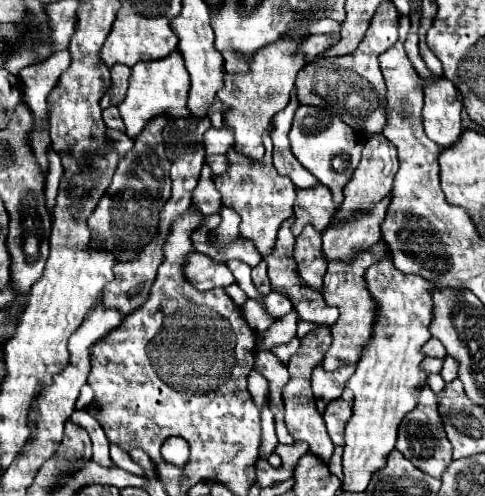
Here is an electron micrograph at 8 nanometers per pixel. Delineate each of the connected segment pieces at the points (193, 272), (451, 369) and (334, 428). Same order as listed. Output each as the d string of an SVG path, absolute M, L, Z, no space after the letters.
M188 253L182 271L186 273L186 279L192 281L192 285L202 291L234 283L234 275L224 263L216 263L202 253Z
M446 355L446 357L444 357L444 363L442 363L442 371L440 371L442 379L444 379L446 383L450 383L450 381L456 377L456 373L458 373L458 361L456 361L454 357Z
M344 397L330 401L324 411L324 423L328 427L328 435L334 445L342 445L342 431L346 421L350 419L352 413L352 401L346 401Z

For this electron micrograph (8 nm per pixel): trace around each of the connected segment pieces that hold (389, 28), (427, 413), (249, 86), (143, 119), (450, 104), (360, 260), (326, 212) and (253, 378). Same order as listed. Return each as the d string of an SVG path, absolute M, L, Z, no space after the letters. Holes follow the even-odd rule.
M384 1L382 5L378 5L366 35L354 53L344 57L322 57L314 63L308 63L296 77L298 101L302 105L330 109L346 125L358 129L358 133L366 137L382 133L382 129L386 127L386 85L378 67L378 55L394 45L394 41L398 41L398 17L400 15L394 3ZM336 93L346 99L344 105L336 103Z
M424 385L420 389L420 397L418 397L418 405L402 419L402 425L398 427L398 441L396 441L396 449L408 457L420 471L440 479L442 473L446 471L446 467L452 463L452 445L446 439L446 433L442 429L442 421L438 415L438 401L436 401L436 393Z
M282 37L276 43L266 45L252 57L250 71L246 75L226 73L224 89L220 89L218 99L224 105L224 121L234 131L234 139L236 139L234 151L242 153L242 157L250 157L252 161L262 159L264 155L262 135L268 129L274 113L282 111L290 103L294 77L304 67L304 55L298 53L303 40Z
M178 51L158 61L140 61L138 65L134 65L132 75L130 75L128 93L124 101L118 105L120 117L126 125L126 135L132 139L138 137L138 133L142 133L142 129L152 117L166 113L166 111L170 111L170 115L174 117L186 117L188 115L188 109L186 109L188 89L190 89L188 73L186 73L182 55Z
M446 77L440 79L422 79L424 107L422 107L422 123L426 135L438 143L440 147L450 147L458 141L460 127L460 111L462 103L458 99L458 91L452 81Z
M376 243L374 247L362 251L354 263L342 263L342 261L334 261L334 263L328 263L328 269L326 269L326 275L324 275L324 289L322 289L322 295L324 295L324 301L332 307L338 307L340 311L340 317L338 321L330 327L332 331L332 345L324 357L324 369L332 371L332 369L338 369L340 365L348 365L348 363L356 363L358 357L360 357L360 345L372 335L372 325L374 325L374 301L372 297L368 295L368 289L366 289L366 283L364 283L364 271L374 263L378 261L380 257L384 257L388 253L388 245L386 243Z
M316 185L314 189L296 189L292 233L298 235L306 223L312 223L318 231L324 231L336 209L338 205L332 201L332 193L324 185Z
M252 371L248 377L248 389L254 405L262 411L262 405L268 405L268 381L258 371Z

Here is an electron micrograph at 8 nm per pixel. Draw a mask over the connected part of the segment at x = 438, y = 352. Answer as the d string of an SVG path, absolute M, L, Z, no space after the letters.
M432 337L432 339L422 347L422 353L426 353L426 357L444 357L444 355L446 355L446 349L444 349L444 345L442 345L436 337Z

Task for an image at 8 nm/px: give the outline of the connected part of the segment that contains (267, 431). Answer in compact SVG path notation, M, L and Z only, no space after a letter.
M270 409L262 411L262 443L260 443L260 457L268 459L278 445L276 433L274 433L274 417Z

